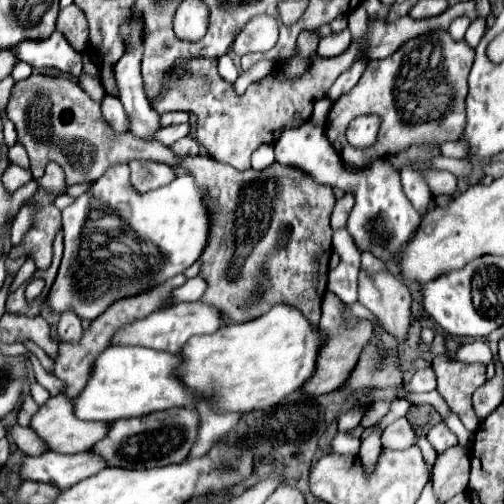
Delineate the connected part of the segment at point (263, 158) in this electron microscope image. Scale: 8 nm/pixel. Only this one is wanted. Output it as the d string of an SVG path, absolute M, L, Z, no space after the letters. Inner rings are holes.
M270 144L260 146L254 154L252 154L252 168L254 170L264 170L270 168L274 164L274 150Z

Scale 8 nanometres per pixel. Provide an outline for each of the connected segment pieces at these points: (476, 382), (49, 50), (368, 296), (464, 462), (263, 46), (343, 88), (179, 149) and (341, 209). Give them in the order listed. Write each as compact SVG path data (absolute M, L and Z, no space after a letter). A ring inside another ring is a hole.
M438 354L432 360L432 368L438 376L438 392L450 410L464 420L464 426L474 432L480 422L472 410L472 394L486 382L486 366L464 364L452 360L448 354Z
M56 30L46 40L22 40L12 46L16 60L28 62L32 68L58 68L78 78L82 72L82 56Z
M360 270L358 302L374 312L394 338L406 340L410 328L410 292L390 270L372 274Z
M454 446L438 456L432 472L434 494L438 502L448 502L452 496L468 490L470 456L462 446Z
M254 16L234 40L234 54L244 56L248 52L268 52L278 40L278 22L274 16Z
M356 62L348 72L340 74L338 80L336 80L336 82L332 84L332 88L330 88L330 94L328 94L330 100L336 100L340 94L346 94L346 92L360 80L364 68L366 68L366 62Z
M186 136L186 138L182 138L182 140L178 140L174 146L170 146L176 154L180 154L180 156L184 156L184 154L190 154L190 156L196 156L198 154L198 150L200 150L200 144L194 140L194 138L190 138L190 136Z
M344 194L336 206L334 206L334 212L332 212L332 228L346 228L346 220L350 216L350 210L354 206L354 198L352 194Z

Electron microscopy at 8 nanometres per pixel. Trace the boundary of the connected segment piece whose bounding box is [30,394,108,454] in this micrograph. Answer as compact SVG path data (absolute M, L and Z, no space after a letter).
M62 394L48 398L48 402L38 408L36 416L32 416L30 428L46 442L48 450L58 452L58 454L76 454L76 452L90 450L108 432L108 424L106 422L84 422L84 420L78 420L74 416L72 402L66 396L62 396Z

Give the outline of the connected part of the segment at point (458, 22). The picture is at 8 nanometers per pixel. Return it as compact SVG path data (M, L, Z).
M458 16L456 20L452 20L452 24L450 24L450 28L448 28L448 30L450 30L450 36L452 36L454 40L462 40L468 26L470 26L470 20L468 20L466 16Z

